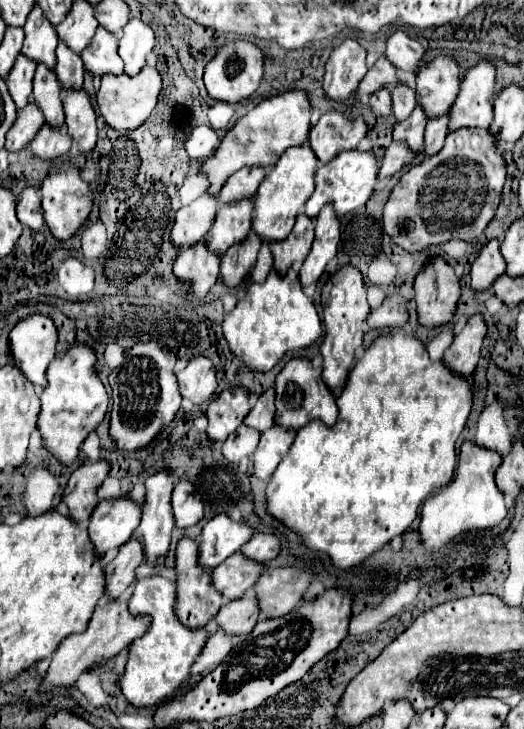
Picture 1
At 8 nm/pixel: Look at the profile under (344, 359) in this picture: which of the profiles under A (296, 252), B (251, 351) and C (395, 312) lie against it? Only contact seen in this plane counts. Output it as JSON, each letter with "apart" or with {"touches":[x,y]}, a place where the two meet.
{"A":"apart","B":{"touches":[323,332]},"C":{"touches":[366,318]}}

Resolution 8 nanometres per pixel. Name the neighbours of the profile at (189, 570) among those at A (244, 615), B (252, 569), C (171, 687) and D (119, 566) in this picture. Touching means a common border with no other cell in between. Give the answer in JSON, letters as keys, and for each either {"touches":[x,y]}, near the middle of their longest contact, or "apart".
{"A":{"touches":[219,608]},"B":{"touches":[215,587]},"C":{"touches":[178,618]},"D":"apart"}

